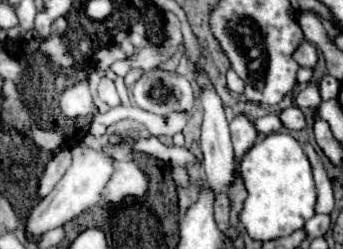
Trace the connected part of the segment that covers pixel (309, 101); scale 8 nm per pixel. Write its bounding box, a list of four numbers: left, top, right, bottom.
[295,82,321,116]

